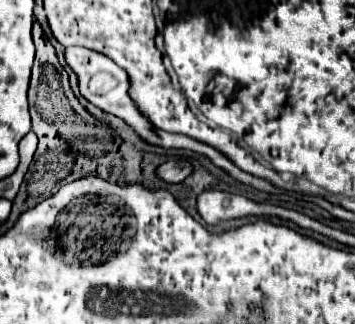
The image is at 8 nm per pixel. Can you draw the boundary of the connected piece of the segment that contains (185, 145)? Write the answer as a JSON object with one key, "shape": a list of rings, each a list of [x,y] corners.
{"shape":[[[68,47],[68,49],[64,49],[64,59],[66,59],[66,65],[68,65],[68,67],[76,73],[76,77],[78,77],[80,95],[82,95],[86,101],[90,101],[92,105],[96,105],[98,109],[120,117],[120,119],[122,119],[126,125],[130,125],[130,127],[134,129],[134,133],[136,133],[140,139],[144,139],[146,143],[156,145],[156,147],[162,147],[162,149],[190,149],[190,151],[194,151],[194,153],[198,153],[198,155],[208,157],[216,167],[224,169],[230,177],[234,177],[236,181],[240,181],[240,183],[244,183],[244,185],[250,185],[250,187],[254,187],[254,189],[258,189],[258,191],[264,191],[264,193],[274,195],[286,192],[283,189],[272,187],[272,185],[270,185],[268,181],[264,181],[264,179],[258,179],[258,177],[252,177],[252,175],[240,171],[240,169],[238,169],[234,163],[230,163],[222,153],[218,153],[216,149],[212,149],[212,147],[208,147],[208,145],[204,145],[204,143],[200,143],[200,141],[194,141],[194,139],[190,139],[190,137],[186,137],[186,135],[174,135],[174,133],[164,133],[164,131],[160,131],[160,129],[154,129],[154,127],[150,125],[150,121],[148,121],[144,115],[140,115],[140,111],[136,109],[134,101],[128,97],[128,75],[126,75],[126,71],[124,71],[122,67],[118,67],[114,61],[110,61],[108,57],[104,57],[104,55],[96,53],[96,51],[88,51],[88,49],[84,49],[84,47]]]}

